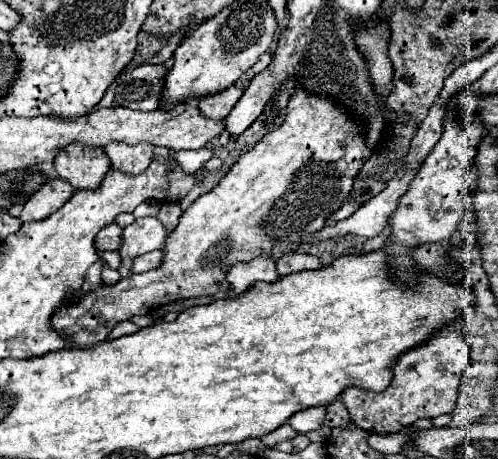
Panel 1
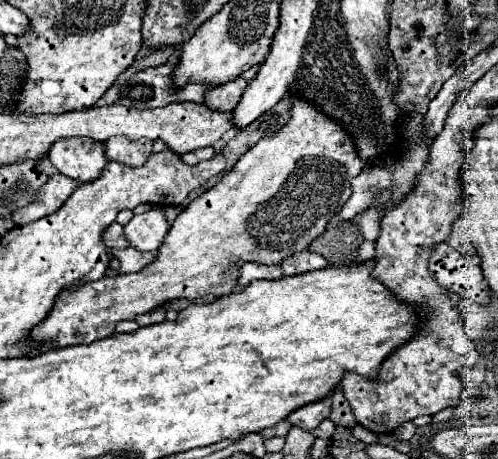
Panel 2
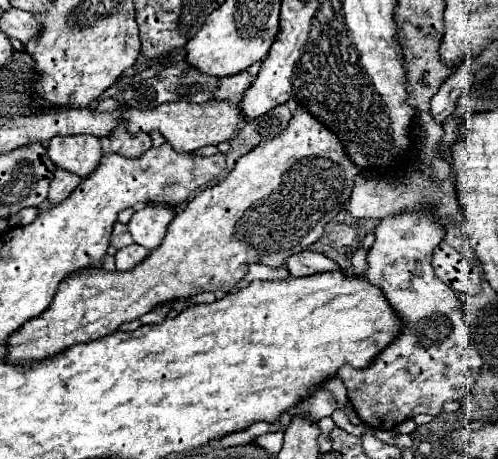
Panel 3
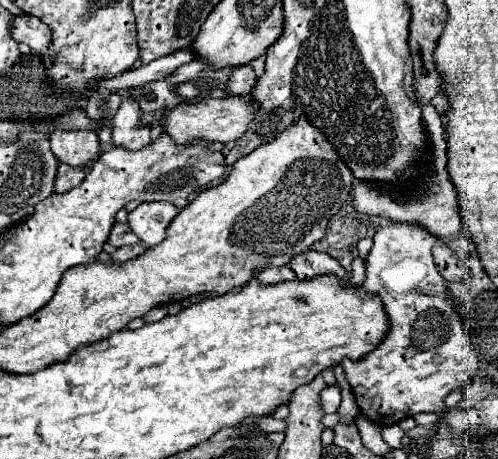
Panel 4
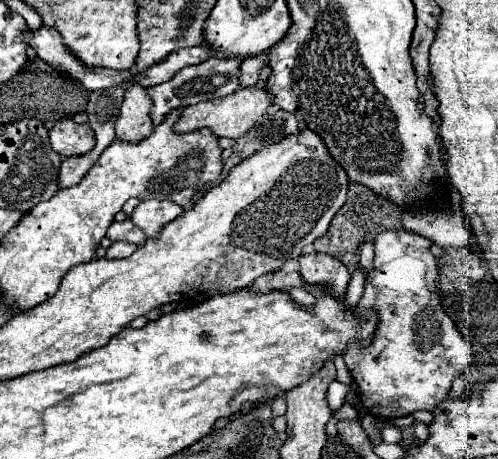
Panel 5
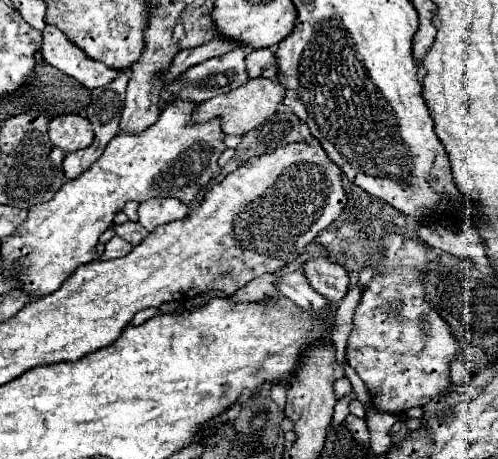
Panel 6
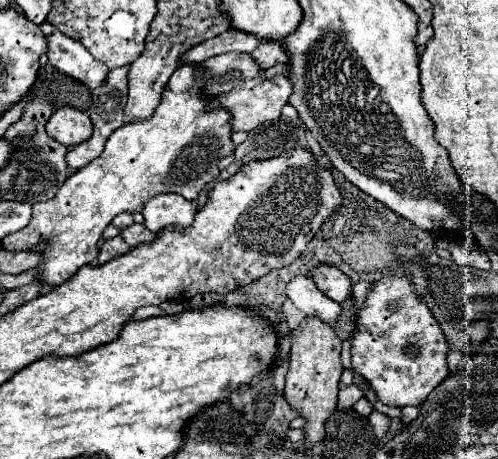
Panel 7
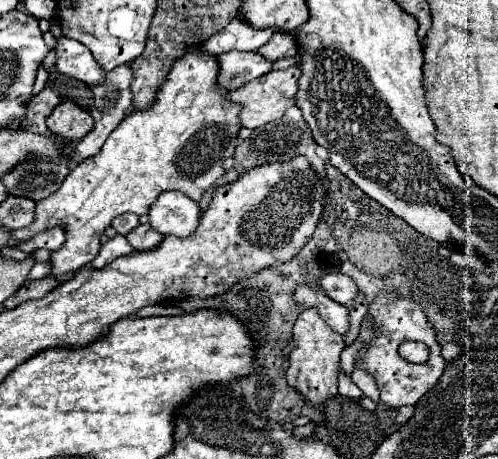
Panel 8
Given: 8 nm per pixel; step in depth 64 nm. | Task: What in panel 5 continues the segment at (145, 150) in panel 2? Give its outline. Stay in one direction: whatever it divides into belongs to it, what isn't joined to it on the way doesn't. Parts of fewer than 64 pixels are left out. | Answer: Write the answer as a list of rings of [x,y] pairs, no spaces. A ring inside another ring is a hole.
[[[130,84],[126,88],[124,102],[116,120],[116,138],[124,142],[140,142],[152,134],[152,118],[148,116],[148,94],[146,88]]]

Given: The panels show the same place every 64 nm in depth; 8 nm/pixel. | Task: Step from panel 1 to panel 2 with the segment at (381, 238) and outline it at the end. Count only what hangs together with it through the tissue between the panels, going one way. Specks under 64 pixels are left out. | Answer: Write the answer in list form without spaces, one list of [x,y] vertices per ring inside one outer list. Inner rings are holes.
[[[364,240],[362,244],[360,244],[360,250],[358,250],[358,258],[356,258],[356,262],[366,262],[368,258],[372,258],[376,254],[376,242],[368,242],[368,240]]]

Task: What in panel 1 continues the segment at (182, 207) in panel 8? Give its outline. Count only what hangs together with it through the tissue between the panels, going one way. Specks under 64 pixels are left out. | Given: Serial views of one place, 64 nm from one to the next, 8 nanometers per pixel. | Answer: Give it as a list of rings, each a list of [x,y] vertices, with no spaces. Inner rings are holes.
[[[138,218],[134,224],[126,226],[122,246],[118,250],[120,276],[128,278],[132,274],[132,260],[136,256],[164,248],[164,244],[166,244],[166,228],[162,226],[162,222],[158,222],[158,218]]]

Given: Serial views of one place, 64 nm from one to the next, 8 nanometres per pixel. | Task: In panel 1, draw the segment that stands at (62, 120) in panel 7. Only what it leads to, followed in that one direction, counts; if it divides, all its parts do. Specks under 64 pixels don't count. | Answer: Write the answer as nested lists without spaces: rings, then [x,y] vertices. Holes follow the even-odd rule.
[[[64,148],[60,156],[54,160],[54,168],[58,178],[68,180],[72,188],[98,188],[104,180],[104,174],[110,170],[110,160],[102,148]]]

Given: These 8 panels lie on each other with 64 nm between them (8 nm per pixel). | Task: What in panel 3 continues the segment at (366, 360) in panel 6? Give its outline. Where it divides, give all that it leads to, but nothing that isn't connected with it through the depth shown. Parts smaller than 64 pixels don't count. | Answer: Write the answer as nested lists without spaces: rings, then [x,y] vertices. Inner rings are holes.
[[[430,208],[386,216],[376,228],[376,240],[368,254],[366,278],[374,286],[382,288],[392,308],[398,312],[398,316],[402,316],[404,330],[400,338],[396,338],[394,344],[380,352],[374,364],[370,364],[368,368],[356,370],[352,366],[342,366],[338,370],[338,378],[344,382],[348,390],[348,400],[352,408],[356,410],[358,418],[372,430],[394,430],[400,422],[414,418],[416,414],[438,416],[448,400],[462,402],[466,398],[466,394],[472,388],[474,376],[482,368],[482,358],[474,342],[470,340],[470,332],[462,318],[458,298],[452,292],[452,288],[438,280],[432,268],[432,250],[442,242],[444,234],[444,226],[438,224]]]

